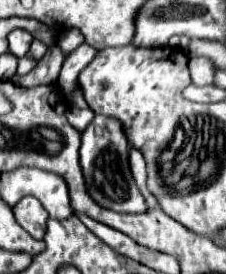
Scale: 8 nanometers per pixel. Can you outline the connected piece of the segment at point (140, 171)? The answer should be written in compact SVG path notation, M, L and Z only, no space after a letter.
M136 148L130 150L130 169L132 174L134 174L134 178L136 178L138 189L144 196L146 202L148 202L148 206L150 206L150 208L156 208L158 202L147 188L146 160L144 160L142 152L136 150Z

